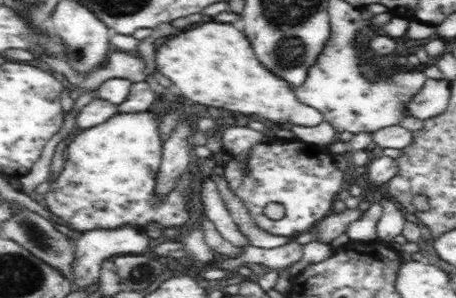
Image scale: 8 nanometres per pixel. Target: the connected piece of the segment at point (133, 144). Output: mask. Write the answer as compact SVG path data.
M117 113L103 123L74 132L70 141L66 147L65 165L44 194L48 211L55 219L61 218L69 227L81 233L102 227L145 225L150 221L159 222L161 226L183 225L189 219L185 201L189 197L191 175L185 175L181 185L177 189L173 186L165 197L159 197L154 191L161 161L161 141L155 129L155 117L151 113Z

